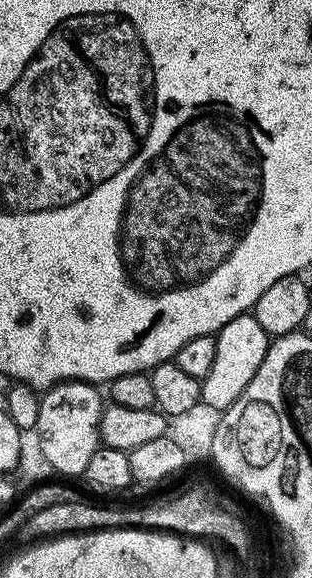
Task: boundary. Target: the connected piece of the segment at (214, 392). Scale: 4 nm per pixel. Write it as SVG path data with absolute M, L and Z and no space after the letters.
M242 315L224 325L220 333L216 334L216 339L215 364L201 382L201 405L224 411L231 407L231 403L235 403L235 399L239 399L239 395L243 395L247 383L255 379L255 371L259 371L259 363L263 363L267 355L271 338L267 331L263 331L263 327L259 327L253 316Z

